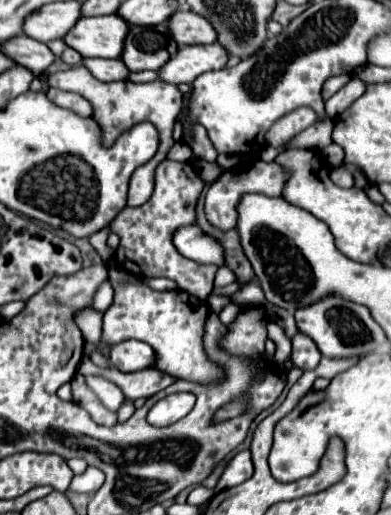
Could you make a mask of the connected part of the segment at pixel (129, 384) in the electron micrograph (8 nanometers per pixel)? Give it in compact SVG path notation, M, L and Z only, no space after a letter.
M84 356L78 364L78 372L84 374L84 376L102 376L114 384L120 386L120 390L124 392L124 396L128 400L138 400L138 398L150 398L152 394L164 390L166 386L170 386L176 378L160 372L160 370L152 370L152 368L146 368L146 370L140 370L140 372L134 372L134 374L124 374L124 372L118 372L118 368L100 368L96 366L88 356Z

